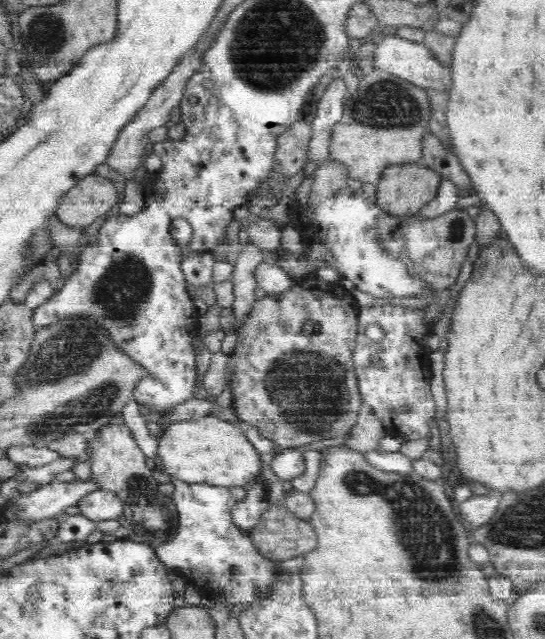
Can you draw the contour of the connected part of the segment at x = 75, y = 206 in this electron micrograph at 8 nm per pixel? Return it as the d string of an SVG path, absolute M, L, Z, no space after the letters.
M99 169L83 175L56 207L60 221L67 225L90 225L97 217L117 208L117 188Z

